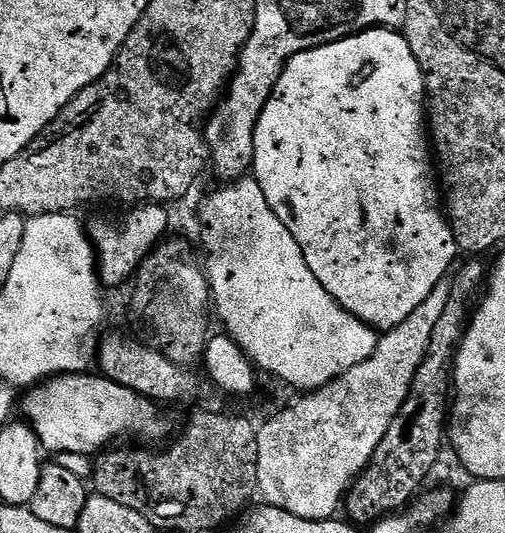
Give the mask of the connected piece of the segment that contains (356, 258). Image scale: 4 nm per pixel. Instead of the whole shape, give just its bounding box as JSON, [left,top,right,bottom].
[251,29,457,332]

